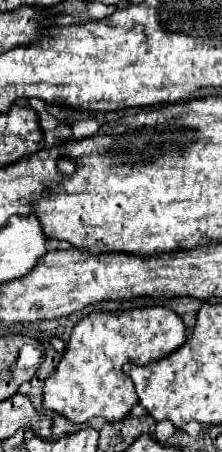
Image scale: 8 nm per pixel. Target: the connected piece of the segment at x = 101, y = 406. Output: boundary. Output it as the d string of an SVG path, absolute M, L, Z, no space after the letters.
M154 306L154 308L132 308L126 312L116 314L90 314L88 318L80 320L72 330L72 336L66 344L66 352L56 368L56 372L44 384L44 408L54 410L66 416L72 422L86 422L90 418L102 416L106 422L118 422L130 414L130 410L138 404L138 396L134 392L132 380L122 372L122 366L134 362L138 366L146 366L150 362L162 360L164 356L172 354L186 342L186 326L182 318L170 308Z

